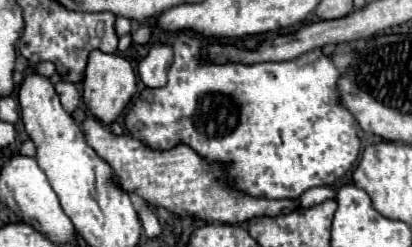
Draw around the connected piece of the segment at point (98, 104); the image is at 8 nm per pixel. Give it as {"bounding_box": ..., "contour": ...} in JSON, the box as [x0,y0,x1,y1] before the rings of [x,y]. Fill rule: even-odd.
{"bounding_box":[83,51,137,125],"contour":[[[93,51],[89,55],[89,65],[85,71],[85,81],[83,81],[83,101],[93,113],[93,117],[97,117],[101,123],[111,125],[123,113],[123,109],[127,107],[135,91],[137,91],[137,79],[135,79],[133,67],[129,65],[125,57],[107,55],[101,51]]]}

